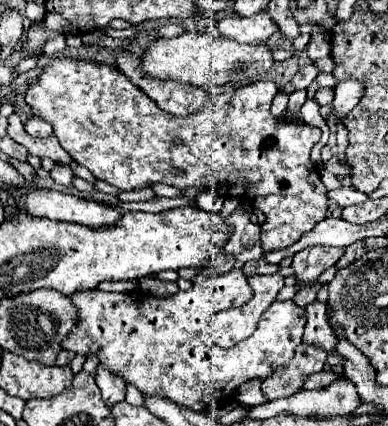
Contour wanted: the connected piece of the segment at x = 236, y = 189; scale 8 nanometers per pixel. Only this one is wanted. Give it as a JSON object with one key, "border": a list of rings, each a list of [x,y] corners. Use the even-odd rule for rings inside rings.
{"border":[[[59,57],[53,59],[51,63],[47,63],[43,67],[43,73],[39,75],[39,79],[27,89],[25,93],[25,101],[27,105],[45,121],[49,121],[53,125],[55,137],[59,139],[61,147],[73,157],[73,161],[77,161],[79,165],[87,167],[95,179],[107,181],[109,185],[123,189],[123,191],[131,191],[131,189],[141,189],[141,187],[149,187],[151,183],[159,181],[159,183],[167,183],[173,185],[177,189],[185,189],[185,187],[205,187],[203,191],[213,191],[217,195],[227,195],[227,197],[239,197],[239,199],[247,199],[253,205],[253,209],[261,211],[265,215],[265,222],[261,225],[261,247],[264,252],[275,251],[275,249],[285,249],[289,245],[293,245],[295,241],[301,239],[301,235],[305,235],[307,231],[311,231],[319,221],[323,221],[327,217],[327,187],[323,185],[317,167],[311,163],[309,155],[313,145],[321,139],[321,129],[311,127],[307,123],[295,123],[289,119],[275,119],[271,115],[271,101],[277,93],[277,85],[273,81],[255,81],[249,83],[245,87],[239,87],[235,91],[229,93],[219,93],[219,113],[215,113],[213,109],[207,111],[199,111],[199,113],[191,113],[189,117],[177,117],[171,115],[163,109],[159,109],[155,105],[155,101],[151,101],[139,87],[135,87],[131,81],[127,81],[127,77],[123,77],[123,73],[119,73],[119,69],[111,67],[111,65],[103,65],[103,63],[89,63],[89,61],[79,61],[79,59],[67,59],[67,57]]]}

